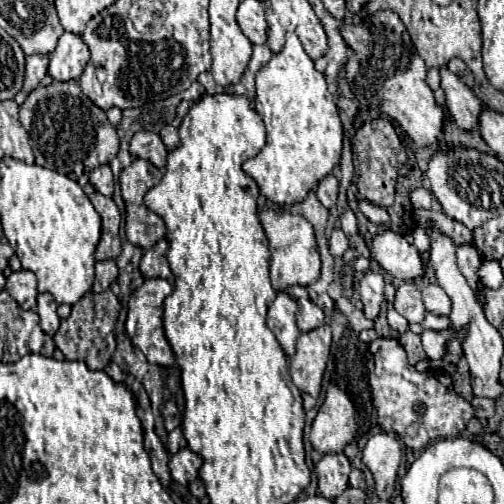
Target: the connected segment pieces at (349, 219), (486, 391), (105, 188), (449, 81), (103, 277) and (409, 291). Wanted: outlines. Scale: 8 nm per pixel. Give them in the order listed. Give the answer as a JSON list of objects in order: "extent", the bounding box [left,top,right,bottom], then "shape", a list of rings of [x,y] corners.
[{"extent":[341,210,357,236],"shape":[[[345,210],[341,214],[341,230],[345,232],[345,236],[357,234],[357,218],[355,218],[353,210]]]},{"extent":[419,220,503,398],"shape":[[[433,220],[419,224],[425,234],[431,240],[431,250],[429,250],[429,266],[433,268],[433,274],[437,278],[437,284],[447,292],[447,296],[451,298],[451,312],[449,312],[449,320],[453,324],[453,328],[457,330],[467,330],[467,336],[463,338],[463,354],[469,362],[469,370],[471,370],[471,386],[473,386],[473,394],[475,396],[487,396],[487,398],[497,398],[503,392],[503,386],[499,384],[499,360],[503,356],[503,338],[497,332],[495,326],[491,326],[483,314],[481,304],[477,302],[473,290],[469,288],[465,276],[459,272],[457,268],[457,260],[455,260],[455,244],[453,240],[443,234]]]},{"extent":[89,164,113,196],"shape":[[[107,164],[95,168],[95,170],[89,174],[89,182],[91,182],[93,188],[95,188],[97,192],[101,192],[103,196],[113,196],[113,174],[111,174],[111,168],[109,168]]]},{"extent":[439,66,481,130],"shape":[[[447,66],[439,68],[441,72],[441,88],[447,96],[447,108],[451,118],[457,122],[459,128],[471,130],[477,126],[477,116],[481,112],[481,102],[473,94],[473,90]]]},{"extent":[91,260,119,294],"shape":[[[105,260],[105,262],[97,262],[95,264],[95,282],[93,282],[93,288],[91,292],[99,294],[99,292],[105,292],[119,276],[119,270],[117,270],[117,264],[115,260]]]},{"extent":[395,282,425,322],"shape":[[[403,282],[395,294],[395,310],[405,316],[409,322],[423,322],[425,306],[421,300],[421,292],[413,282]]]}]

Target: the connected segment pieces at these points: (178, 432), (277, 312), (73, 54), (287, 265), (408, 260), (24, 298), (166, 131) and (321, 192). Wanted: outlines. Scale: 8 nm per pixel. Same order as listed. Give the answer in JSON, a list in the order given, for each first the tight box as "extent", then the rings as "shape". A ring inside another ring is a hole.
[{"extent":[166,428,187,454],"shape":[[[175,428],[173,432],[169,432],[166,448],[171,454],[177,453],[181,448],[187,446],[186,440],[183,440],[183,432],[181,428]]]},{"extent":[267,292,301,356],"shape":[[[279,292],[275,302],[269,306],[269,318],[267,318],[269,330],[277,336],[279,344],[289,356],[293,356],[295,342],[301,334],[295,324],[295,312],[297,312],[297,302],[289,294]]]},{"extent":[49,32,91,82],"shape":[[[65,32],[59,38],[57,48],[51,54],[49,62],[49,76],[59,82],[77,80],[83,74],[83,68],[87,66],[91,54],[87,44],[81,40],[81,36]]]},{"extent":[259,208,321,290],"shape":[[[263,208],[259,212],[261,224],[265,228],[265,234],[269,238],[269,250],[271,250],[271,282],[277,290],[287,290],[289,286],[307,286],[319,278],[321,258],[317,250],[317,240],[313,226],[301,216],[291,214],[283,208]]]},{"extent":[369,230,425,280],"shape":[[[393,230],[371,236],[369,252],[371,258],[375,258],[393,278],[415,280],[417,276],[425,274],[421,254],[415,250],[415,246],[411,246],[401,234]]]},{"extent":[5,270,37,310],"shape":[[[19,270],[7,278],[5,290],[23,310],[35,310],[37,304],[37,278],[33,272]]]},{"extent":[159,124,179,150],"shape":[[[171,124],[163,126],[163,130],[161,130],[159,136],[161,136],[163,144],[167,146],[167,150],[175,150],[175,148],[179,148],[179,134],[177,134],[177,128],[175,128],[175,126],[171,126]]]},{"extent":[317,174,339,208],"shape":[[[327,174],[319,182],[319,186],[317,186],[317,198],[321,200],[321,204],[325,208],[333,208],[335,206],[335,202],[337,202],[337,186],[339,186],[339,182],[337,182],[337,178],[333,174]]]}]

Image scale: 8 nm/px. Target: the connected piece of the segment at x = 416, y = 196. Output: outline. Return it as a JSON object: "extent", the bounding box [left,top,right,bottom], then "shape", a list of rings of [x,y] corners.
{"extent":[411,188,435,210],"shape":[[[417,188],[411,192],[411,204],[413,204],[413,208],[431,210],[435,206],[435,200],[433,200],[431,192],[427,192],[425,188]]]}

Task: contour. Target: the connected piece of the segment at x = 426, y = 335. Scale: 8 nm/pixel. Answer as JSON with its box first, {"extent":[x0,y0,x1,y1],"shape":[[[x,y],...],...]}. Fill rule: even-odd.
{"extent":[421,328,451,358],"shape":[[[445,328],[445,330],[423,330],[421,340],[423,340],[425,354],[429,358],[443,358],[447,352],[447,344],[451,340],[451,330],[449,328]]]}

